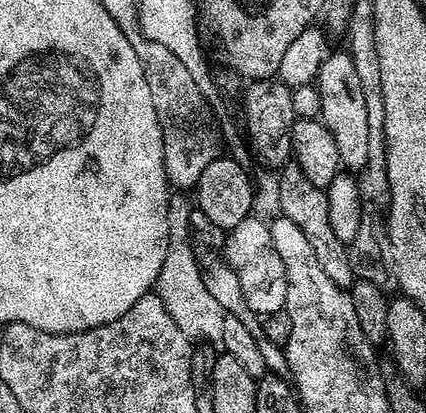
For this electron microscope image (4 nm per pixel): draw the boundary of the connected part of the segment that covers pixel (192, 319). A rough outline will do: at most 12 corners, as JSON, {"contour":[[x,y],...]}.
{"contour":[[168,197],[168,249],[154,295],[196,342],[224,339],[190,242],[191,199]]}

